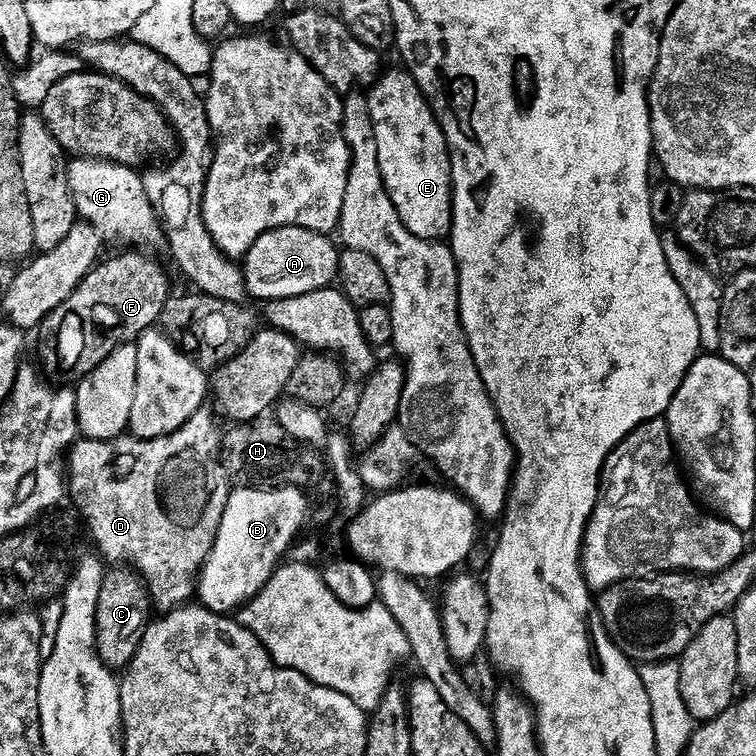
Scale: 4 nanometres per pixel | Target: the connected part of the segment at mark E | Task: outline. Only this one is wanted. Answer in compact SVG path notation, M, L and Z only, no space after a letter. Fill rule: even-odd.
M397 66L383 73L376 83L367 89L370 118L374 122L374 142L378 142L378 166L382 170L382 182L402 218L404 228L423 240L443 241L452 235L452 163L444 131L436 120L428 99L416 85L411 72Z

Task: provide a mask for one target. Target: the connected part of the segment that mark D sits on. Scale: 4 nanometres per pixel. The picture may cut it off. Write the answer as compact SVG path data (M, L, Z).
M196 412L174 434L153 440L140 440L131 434L116 440L80 438L69 448L66 457L66 488L70 500L80 507L100 547L99 555L109 565L131 566L139 572L153 605L161 613L182 608L197 595L200 571L218 538L222 514L226 514L230 481L222 455L222 428L216 425L217 417L209 412Z

